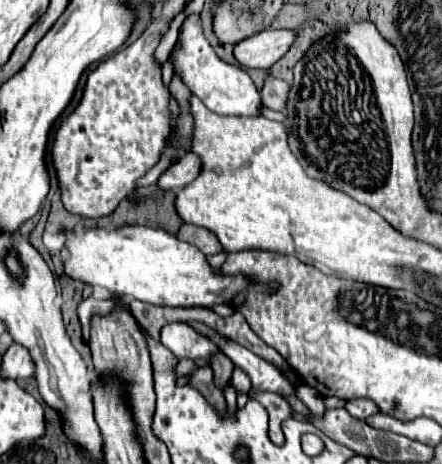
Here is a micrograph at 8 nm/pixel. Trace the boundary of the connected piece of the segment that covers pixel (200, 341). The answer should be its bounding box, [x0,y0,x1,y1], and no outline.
[160,321,222,365]

